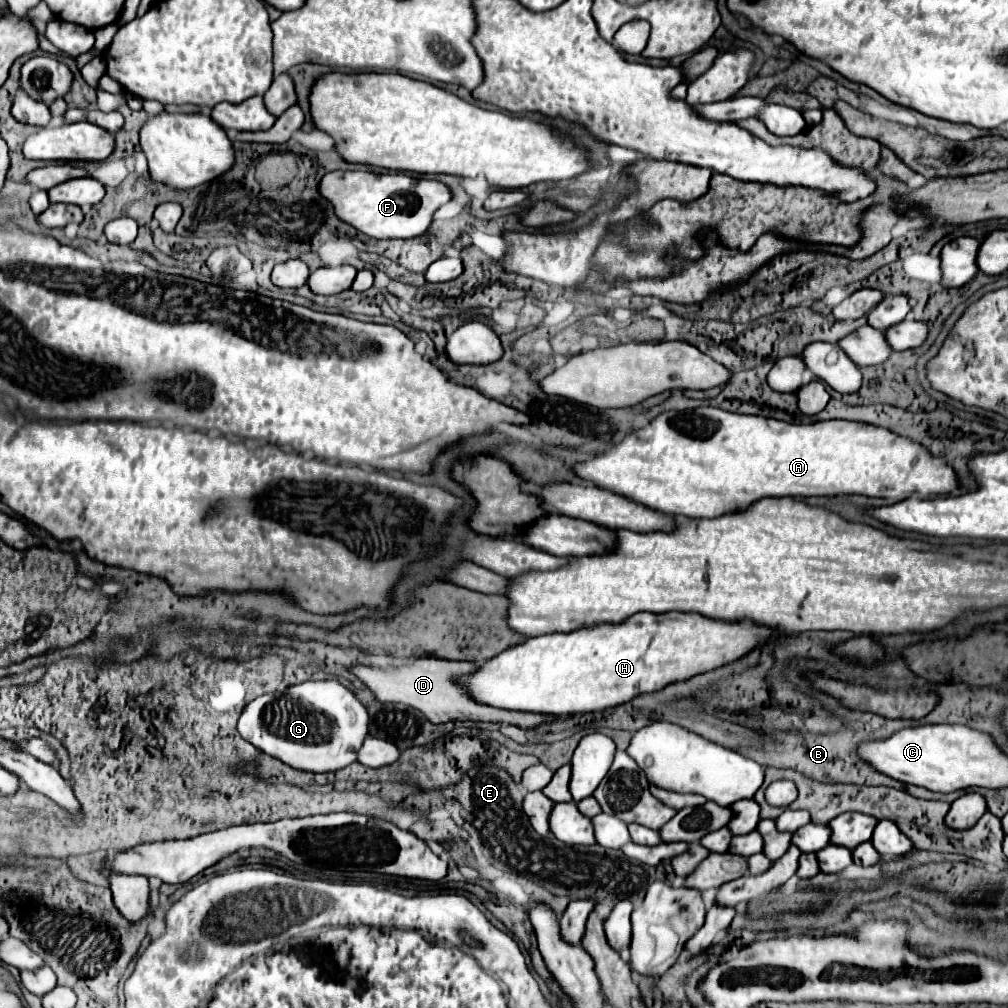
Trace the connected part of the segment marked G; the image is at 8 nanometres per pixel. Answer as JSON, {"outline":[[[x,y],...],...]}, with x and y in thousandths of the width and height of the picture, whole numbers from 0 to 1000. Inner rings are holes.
{"outline":[[[307,675],[283,687],[261,688],[239,706],[235,724],[259,746],[305,766],[332,766],[352,754],[366,762],[378,762],[396,752],[392,738],[364,730],[366,710],[362,700],[334,675]]]}

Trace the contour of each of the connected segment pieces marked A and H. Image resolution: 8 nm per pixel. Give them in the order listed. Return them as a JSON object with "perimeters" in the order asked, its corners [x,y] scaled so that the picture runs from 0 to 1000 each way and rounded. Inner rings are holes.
{"perimeters":[[[[693,403],[691,407],[664,407],[650,413],[642,423],[628,425],[618,438],[592,450],[588,456],[570,458],[570,472],[586,476],[594,484],[602,484],[646,506],[682,514],[709,514],[729,504],[739,504],[759,492],[828,492],[856,490],[870,494],[900,494],[906,488],[918,492],[941,490],[949,484],[947,468],[926,454],[918,444],[902,435],[854,419],[814,417],[807,421],[783,421],[769,415],[741,413],[719,409],[709,403]]],[[[634,607],[618,615],[616,619],[590,619],[578,621],[568,627],[547,627],[531,633],[523,633],[503,647],[489,651],[479,657],[479,661],[469,667],[469,671],[461,671],[461,683],[465,683],[465,690],[477,694],[479,698],[515,704],[515,706],[537,706],[545,710],[559,708],[578,708],[600,704],[606,700],[614,700],[624,696],[632,688],[654,685],[666,677],[682,675],[689,669],[707,665],[721,657],[727,657],[753,641],[757,635],[767,631],[765,625],[741,619],[741,617],[715,617],[703,615],[693,609],[678,609],[678,607],[662,607],[662,609],[646,609]]]]}

